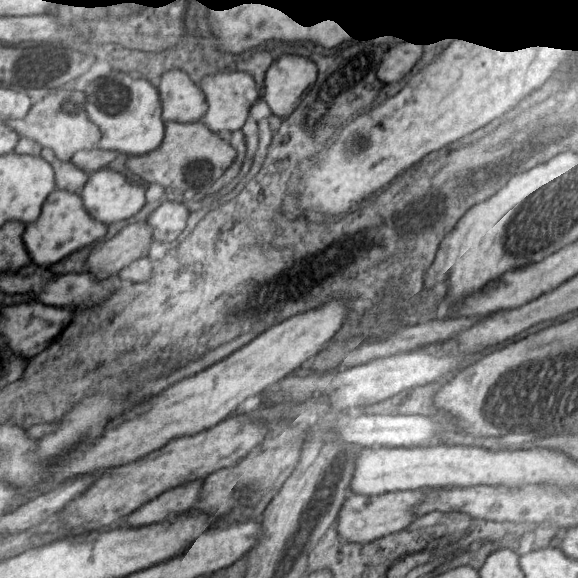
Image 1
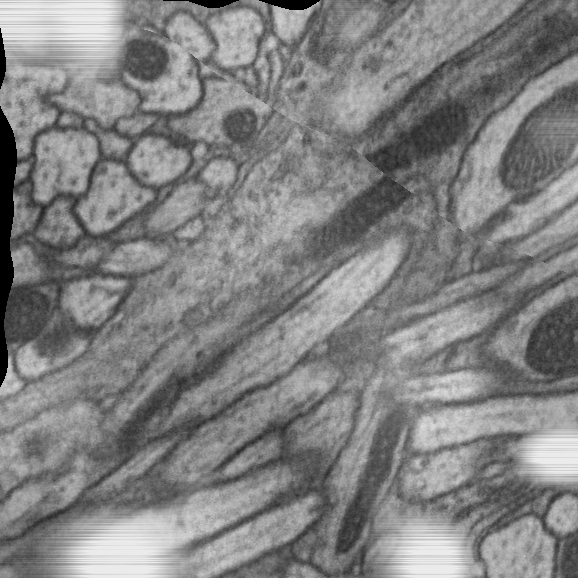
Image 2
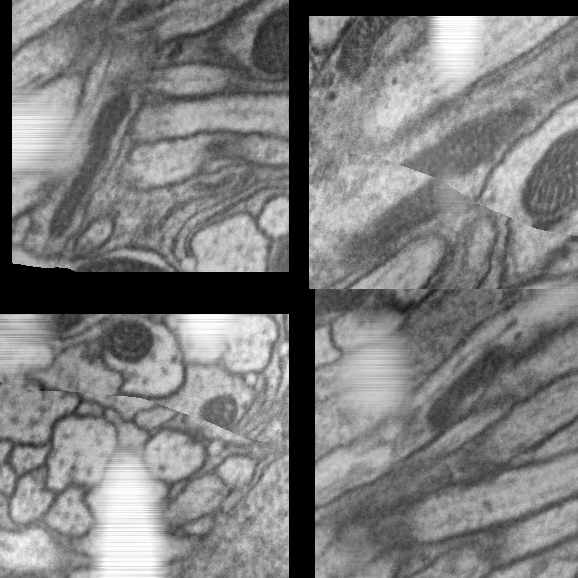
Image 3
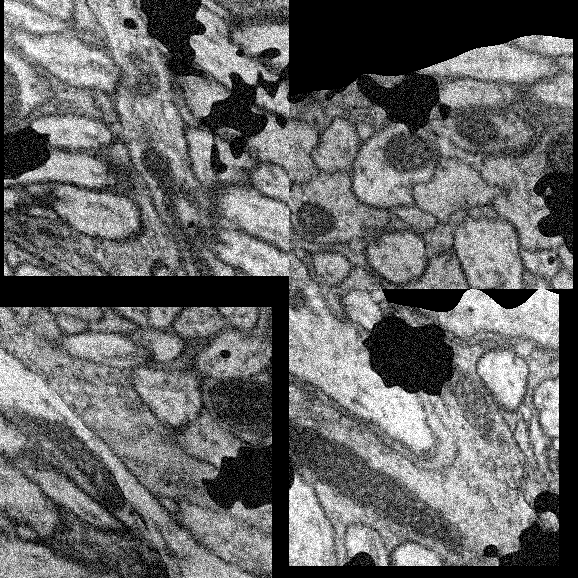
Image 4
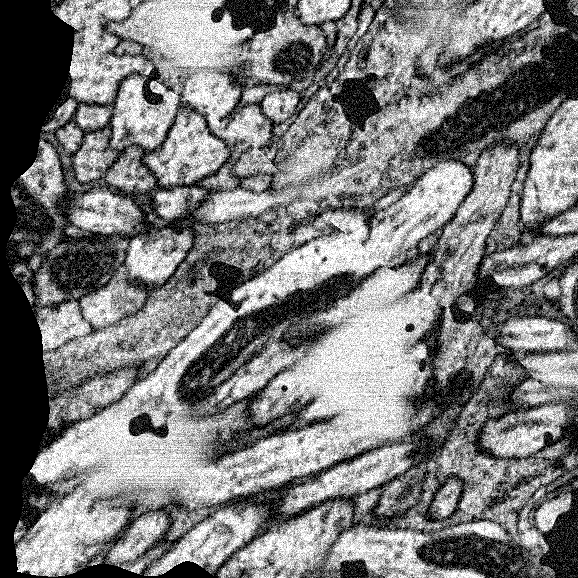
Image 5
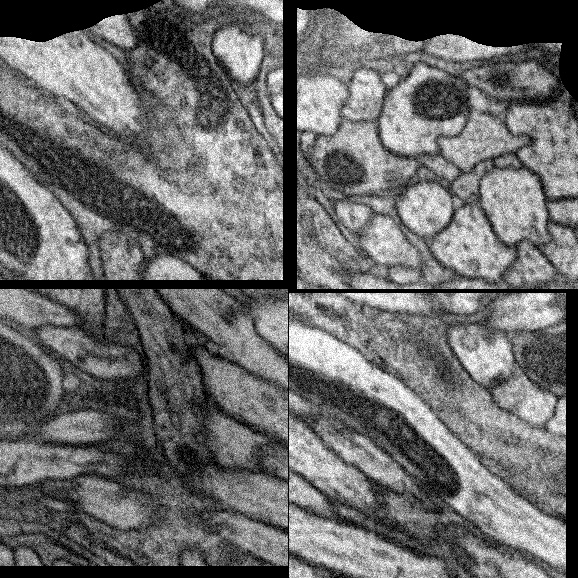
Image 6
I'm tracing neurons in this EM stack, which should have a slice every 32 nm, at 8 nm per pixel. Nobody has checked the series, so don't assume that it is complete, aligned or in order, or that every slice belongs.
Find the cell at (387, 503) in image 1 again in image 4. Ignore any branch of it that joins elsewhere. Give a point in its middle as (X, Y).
(101, 214)

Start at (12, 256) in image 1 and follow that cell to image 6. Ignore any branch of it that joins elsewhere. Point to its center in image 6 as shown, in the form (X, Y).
(532, 270)

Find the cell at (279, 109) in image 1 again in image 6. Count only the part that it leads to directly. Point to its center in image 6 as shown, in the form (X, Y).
(241, 50)

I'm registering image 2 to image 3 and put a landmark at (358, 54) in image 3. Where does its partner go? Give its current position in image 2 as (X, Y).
(325, 42)

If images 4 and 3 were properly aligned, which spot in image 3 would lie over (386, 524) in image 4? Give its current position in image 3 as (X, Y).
(457, 213)

